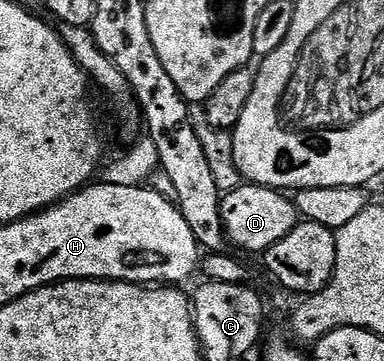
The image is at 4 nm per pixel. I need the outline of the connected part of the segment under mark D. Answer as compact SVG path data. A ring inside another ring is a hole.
M245 182L220 200L220 216L227 238L244 251L265 253L282 241L298 224L295 202L283 190Z

